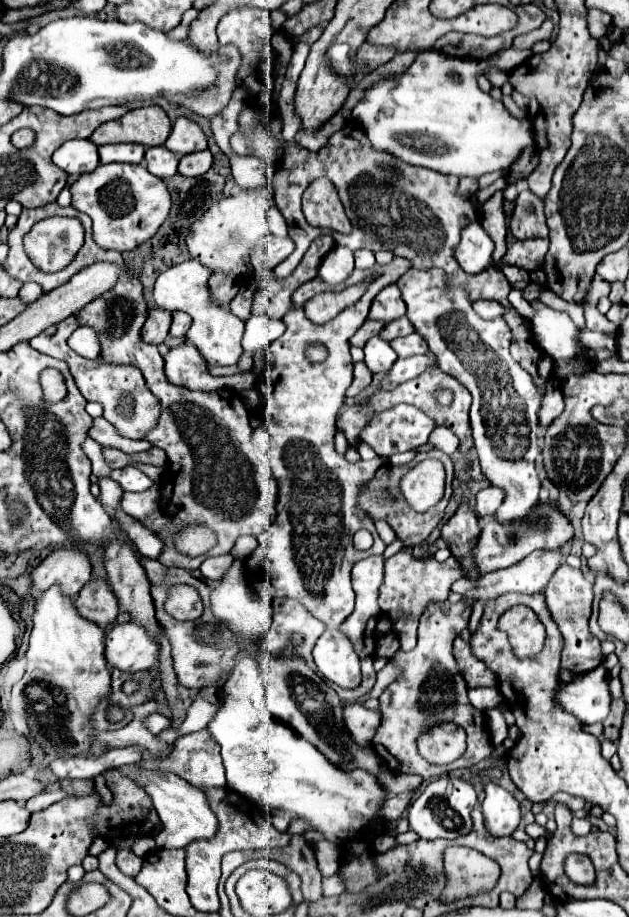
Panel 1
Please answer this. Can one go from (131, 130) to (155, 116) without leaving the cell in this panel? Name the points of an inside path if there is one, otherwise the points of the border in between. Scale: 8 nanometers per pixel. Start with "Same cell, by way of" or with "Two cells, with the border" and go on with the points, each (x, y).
Same cell, by way of (133, 133)

